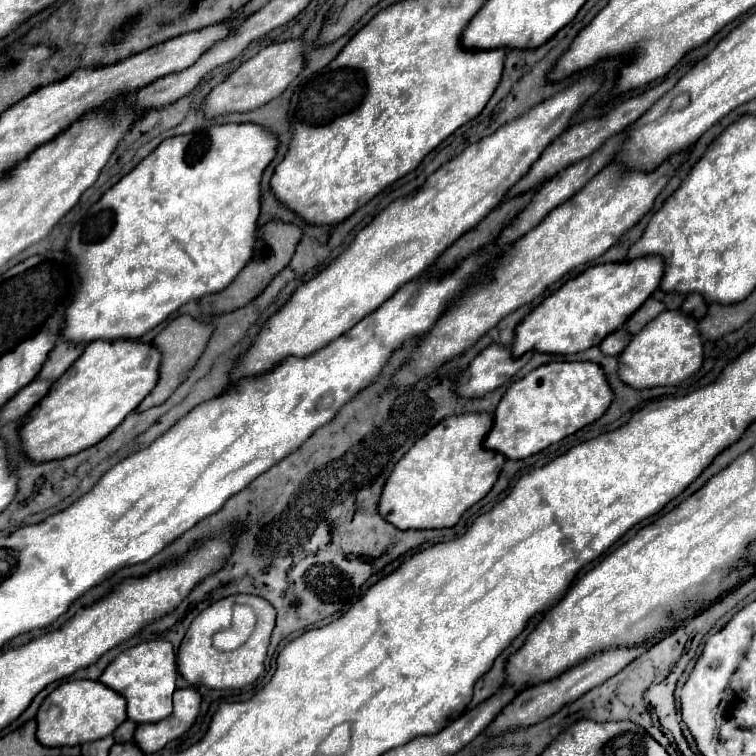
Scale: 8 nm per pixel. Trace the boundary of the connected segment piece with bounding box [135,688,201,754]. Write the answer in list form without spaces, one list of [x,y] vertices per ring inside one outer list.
[[[193,688],[175,690],[173,712],[161,722],[139,724],[135,730],[135,742],[145,754],[159,752],[167,742],[181,738],[195,722],[201,710],[201,694]]]

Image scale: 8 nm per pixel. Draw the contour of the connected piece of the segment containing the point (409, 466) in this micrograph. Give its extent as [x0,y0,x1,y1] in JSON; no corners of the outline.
[379,412,507,530]

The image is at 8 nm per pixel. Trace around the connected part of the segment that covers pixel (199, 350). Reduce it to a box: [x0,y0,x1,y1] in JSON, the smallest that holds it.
[137,314,215,412]

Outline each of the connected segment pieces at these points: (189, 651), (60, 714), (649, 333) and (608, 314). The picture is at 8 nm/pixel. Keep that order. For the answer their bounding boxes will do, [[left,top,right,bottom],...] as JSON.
[[177,594,275,690],[37,680,127,746],[619,310,703,390],[513,254,663,356]]

